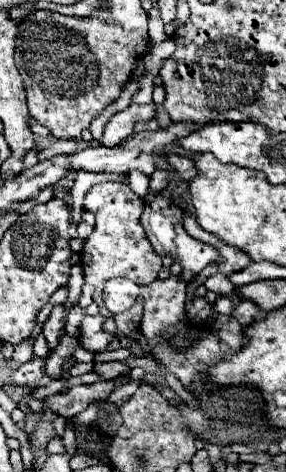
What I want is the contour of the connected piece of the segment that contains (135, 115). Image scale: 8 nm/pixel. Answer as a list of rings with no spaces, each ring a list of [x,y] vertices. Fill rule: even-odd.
[[[130,103],[124,111],[116,113],[108,125],[106,125],[106,131],[104,131],[104,137],[102,137],[102,143],[106,147],[116,147],[120,145],[126,137],[132,135],[132,129],[138,121],[150,121],[156,117],[156,105],[154,103],[148,103],[148,105],[136,105],[136,103]]]

